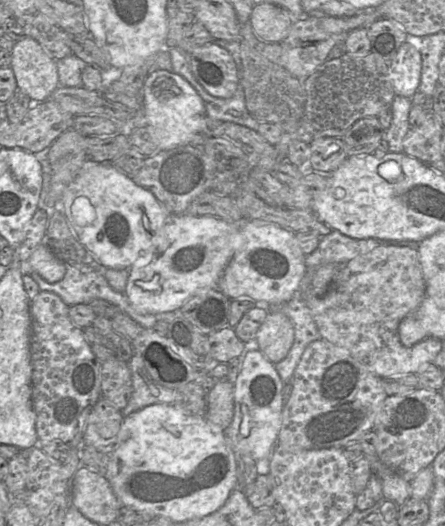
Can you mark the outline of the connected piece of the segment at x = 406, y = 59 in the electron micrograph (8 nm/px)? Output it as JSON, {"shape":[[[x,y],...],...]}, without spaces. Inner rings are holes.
{"shape":[[[407,41],[388,64],[389,77],[396,95],[412,98],[418,91],[421,78],[420,52]]]}

